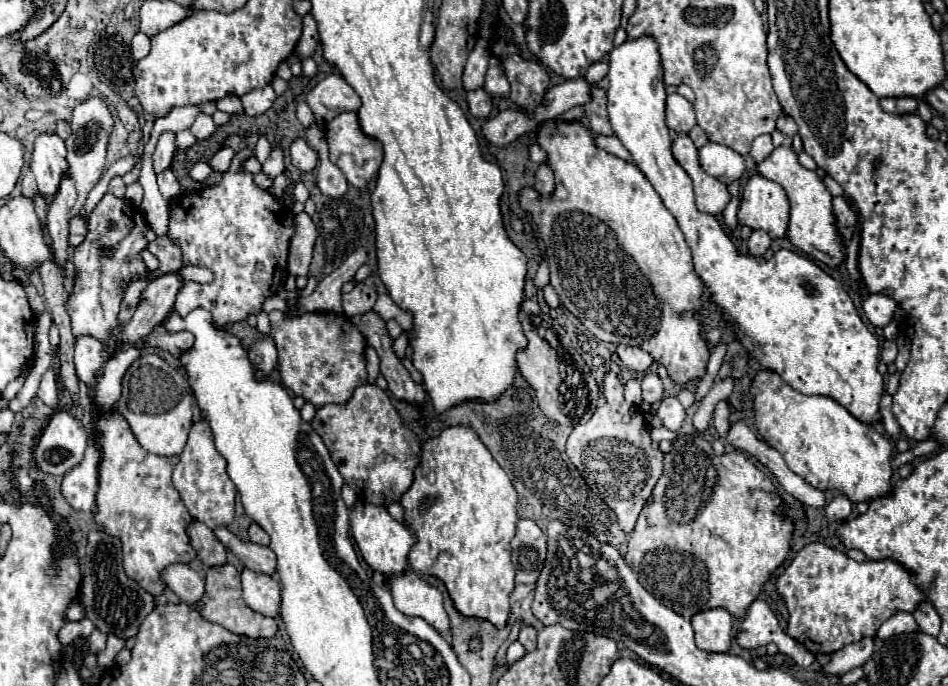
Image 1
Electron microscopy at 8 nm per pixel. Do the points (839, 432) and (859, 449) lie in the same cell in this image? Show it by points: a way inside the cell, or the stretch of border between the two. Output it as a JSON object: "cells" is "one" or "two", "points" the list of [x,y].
{"cells":"one","points":[[849,439]]}

